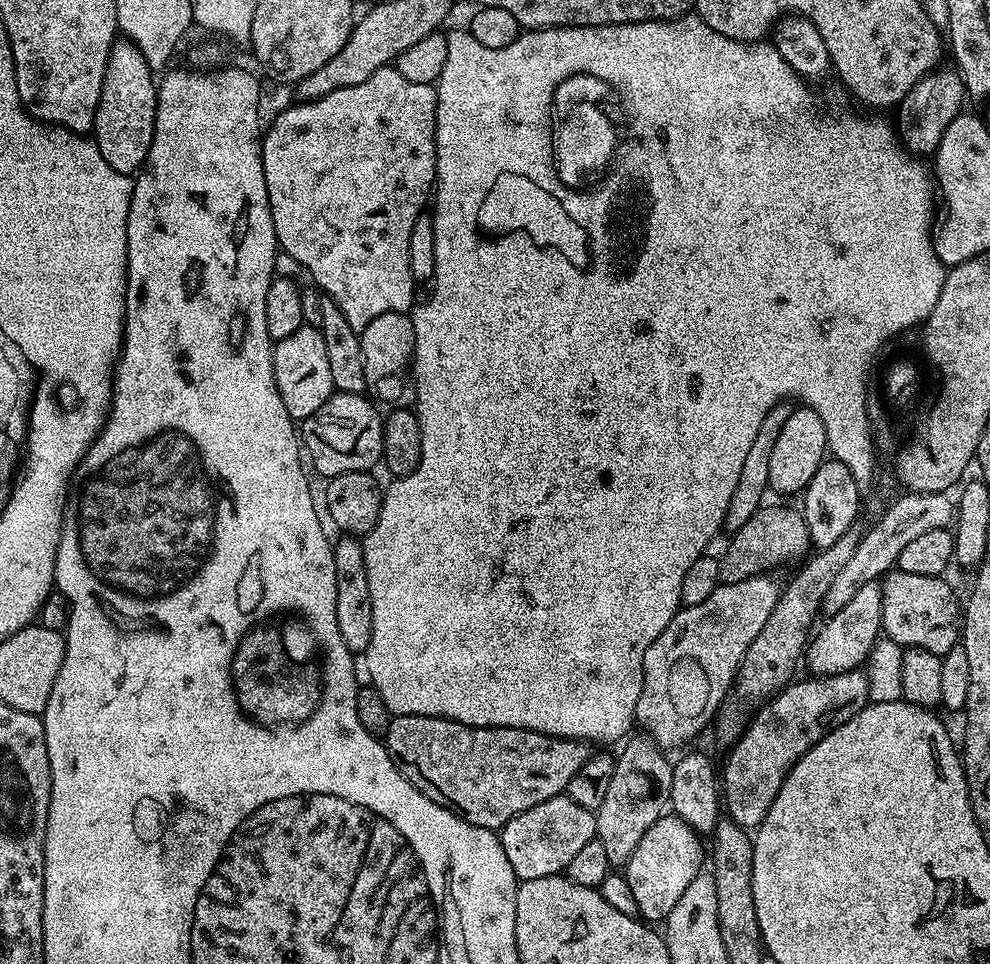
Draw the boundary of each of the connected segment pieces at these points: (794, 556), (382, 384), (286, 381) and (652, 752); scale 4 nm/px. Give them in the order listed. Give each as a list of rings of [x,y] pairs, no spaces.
[[[761,506],[737,532],[731,533],[728,544],[720,560],[720,579],[725,584],[742,582],[751,576],[765,575],[768,568],[780,568],[791,560],[800,562],[809,555],[812,539],[803,515],[792,508],[768,508]]]
[[[403,312],[381,314],[360,333],[360,341],[362,363],[366,369],[367,395],[381,405],[388,404],[389,409],[415,405],[416,381],[412,375],[412,355],[416,347],[411,315]]]
[[[311,324],[302,325],[290,338],[275,341],[272,350],[274,366],[274,382],[278,386],[278,394],[282,394],[282,402],[286,405],[286,414],[294,422],[302,422],[314,414],[332,397],[334,378],[330,378],[330,361],[326,358],[326,342],[322,342],[319,327]]]
[[[632,734],[623,741],[620,756],[615,757],[614,778],[610,778],[610,786],[606,790],[606,798],[602,801],[602,806],[595,808],[596,813],[596,839],[602,842],[602,847],[606,849],[606,858],[610,858],[612,868],[623,869],[630,862],[630,854],[638,847],[638,842],[642,842],[642,834],[658,822],[669,811],[672,799],[670,798],[670,782],[672,781],[671,759],[667,760],[665,749],[661,748],[651,736],[647,734]]]

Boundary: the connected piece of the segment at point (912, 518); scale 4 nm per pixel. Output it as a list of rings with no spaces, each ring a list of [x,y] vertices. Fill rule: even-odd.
[[[905,491],[884,513],[880,521],[869,532],[865,531],[860,537],[858,550],[846,562],[841,572],[834,577],[834,586],[826,590],[822,608],[825,613],[831,614],[842,610],[858,589],[867,584],[879,581],[897,567],[898,554],[913,538],[919,538],[935,528],[948,528],[954,520],[954,500],[951,495],[942,492],[910,492]]]

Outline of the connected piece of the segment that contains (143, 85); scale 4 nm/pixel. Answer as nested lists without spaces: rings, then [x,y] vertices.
[[[127,38],[117,39],[110,50],[94,129],[98,150],[102,150],[102,158],[110,162],[115,172],[139,173],[148,159],[148,151],[154,138],[158,91],[157,81],[152,81],[152,76],[154,70],[142,58],[138,46],[134,46]]]

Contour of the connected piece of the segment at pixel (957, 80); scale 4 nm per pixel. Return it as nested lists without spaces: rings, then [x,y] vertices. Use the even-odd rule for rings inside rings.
[[[951,67],[933,70],[915,84],[908,96],[898,105],[900,124],[898,123],[898,140],[913,157],[924,158],[924,155],[935,153],[940,145],[942,134],[956,116],[965,111],[964,98],[966,91],[960,73]]]

